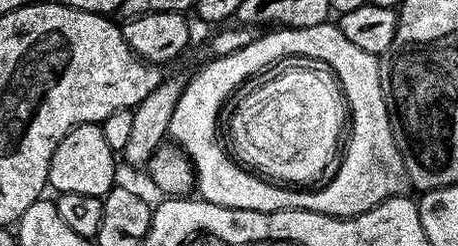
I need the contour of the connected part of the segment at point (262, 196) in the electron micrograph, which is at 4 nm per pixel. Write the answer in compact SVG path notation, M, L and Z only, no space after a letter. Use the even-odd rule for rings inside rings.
M334 22L303 28L275 27L263 31L256 42L236 50L236 54L224 54L224 58L215 60L207 59L203 63L206 65L194 77L189 77L185 90L180 94L180 102L176 102L176 110L172 110L168 133L169 139L182 149L194 165L197 195L216 206L236 210L283 212L289 208L303 208L305 212L319 212L339 218L359 216L388 198L403 195L408 188L408 177L402 155L396 146L396 138L392 134L384 90L380 86L379 63L379 57L348 42ZM285 56L307 56L310 59L307 61L329 68L337 76L342 95L346 97L347 109L352 113L354 137L345 141L337 170L325 183L313 190L283 186L247 170L237 159L232 158L224 144L222 149L218 141L218 111L225 106L226 99L245 80L252 79L257 72L264 71L269 64Z

